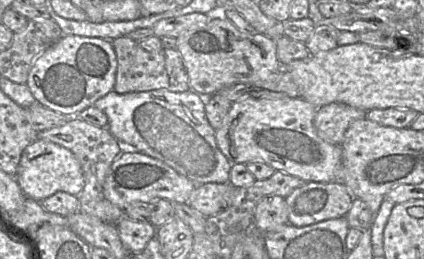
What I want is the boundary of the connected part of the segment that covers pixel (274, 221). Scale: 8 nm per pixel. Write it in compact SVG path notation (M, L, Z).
M271 195L263 198L255 209L255 227L260 233L275 231L288 224L288 210L283 197Z

